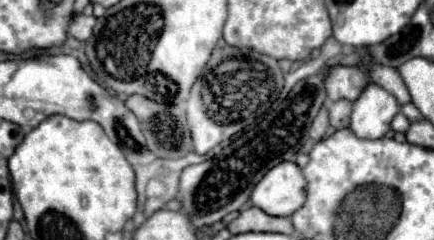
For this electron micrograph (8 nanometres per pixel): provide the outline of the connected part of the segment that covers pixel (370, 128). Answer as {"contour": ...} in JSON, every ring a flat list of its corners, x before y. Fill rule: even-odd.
{"contour":[[371,83,353,103,349,127,361,139,379,139,389,131,391,119,399,113,399,109,401,105,389,91]]}

